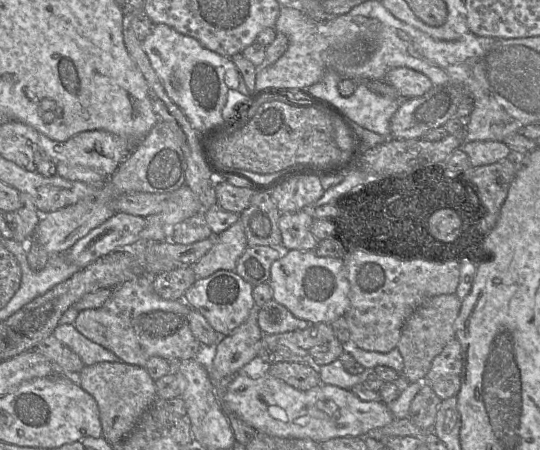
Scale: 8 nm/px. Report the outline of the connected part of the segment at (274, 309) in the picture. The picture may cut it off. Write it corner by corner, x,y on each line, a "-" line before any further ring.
271,299
259,308
257,324
263,334
271,335
303,330
311,323
295,317
286,307

